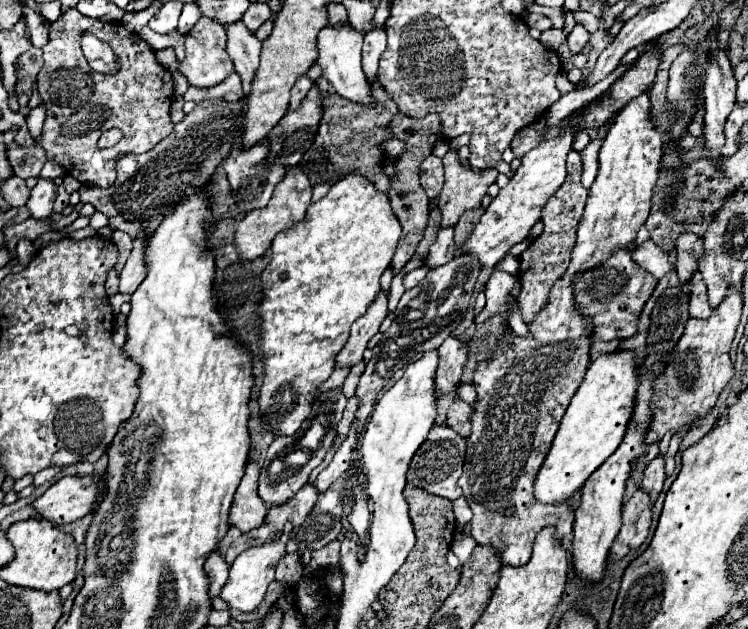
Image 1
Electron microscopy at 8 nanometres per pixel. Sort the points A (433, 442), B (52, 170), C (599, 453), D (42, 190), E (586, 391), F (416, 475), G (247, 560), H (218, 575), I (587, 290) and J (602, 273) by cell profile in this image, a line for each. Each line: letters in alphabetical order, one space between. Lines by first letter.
A F
B
C E
D
G
H
I J

